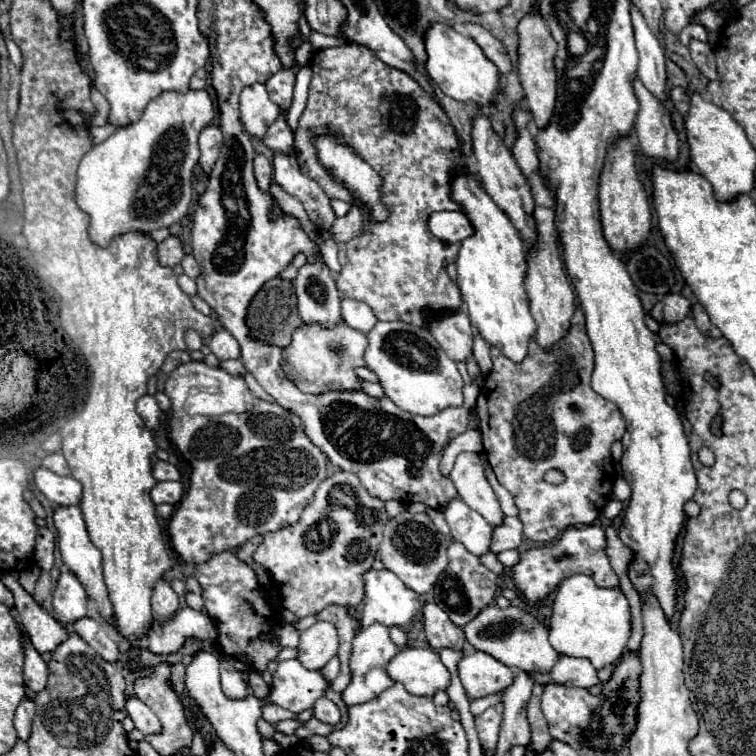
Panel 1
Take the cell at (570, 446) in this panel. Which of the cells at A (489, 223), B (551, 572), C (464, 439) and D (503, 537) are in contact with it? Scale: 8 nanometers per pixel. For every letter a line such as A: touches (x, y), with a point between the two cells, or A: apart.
A: touches (509, 357)
B: touches (562, 532)
C: touches (481, 441)
D: touches (522, 528)

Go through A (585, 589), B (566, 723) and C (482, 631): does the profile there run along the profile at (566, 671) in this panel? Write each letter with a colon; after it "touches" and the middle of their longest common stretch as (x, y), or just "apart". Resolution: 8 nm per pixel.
A: touches (581, 658)
B: touches (569, 687)
C: touches (545, 671)

